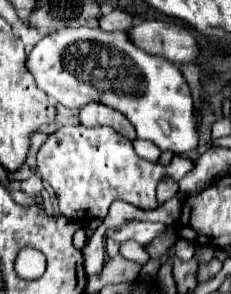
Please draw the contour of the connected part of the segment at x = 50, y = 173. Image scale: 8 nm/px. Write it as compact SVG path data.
M65 125L51 133L37 153L37 171L41 179L55 191L59 211L73 221L103 219L109 205L117 199L141 209L155 209L155 187L159 179L171 175L179 181L193 169L195 161L181 155L175 155L167 167L139 159L133 151L133 143L111 127Z

